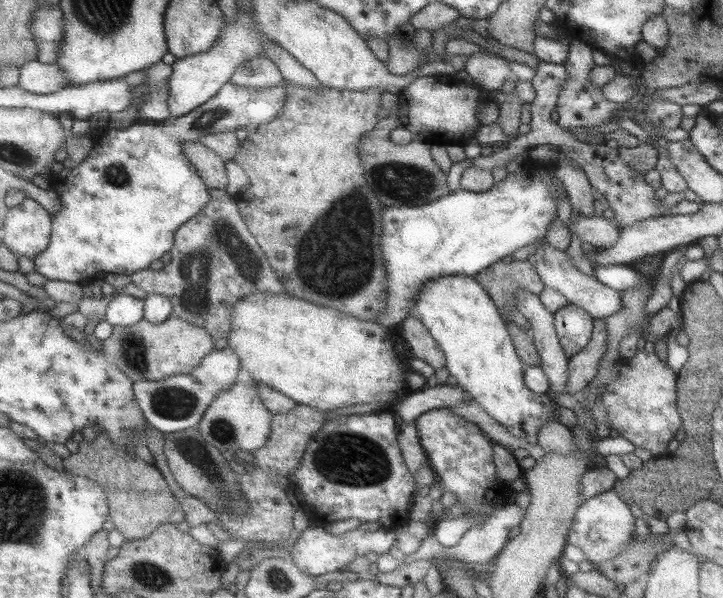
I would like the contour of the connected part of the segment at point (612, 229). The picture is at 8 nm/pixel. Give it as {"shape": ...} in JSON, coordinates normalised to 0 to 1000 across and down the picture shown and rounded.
{"shape":[[[804,360],[795,373],[786,371],[784,381],[798,393],[804,406],[816,408],[826,418],[848,413],[856,400],[859,383],[842,371],[842,366],[820,360]]]}

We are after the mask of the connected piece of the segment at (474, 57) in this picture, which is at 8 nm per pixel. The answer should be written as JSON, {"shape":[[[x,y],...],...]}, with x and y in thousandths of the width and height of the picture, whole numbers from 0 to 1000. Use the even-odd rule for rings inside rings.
{"shape":[[[665,85],[650,92],[642,107],[642,119],[651,127],[656,140],[676,152],[689,151],[707,129],[705,100]]]}

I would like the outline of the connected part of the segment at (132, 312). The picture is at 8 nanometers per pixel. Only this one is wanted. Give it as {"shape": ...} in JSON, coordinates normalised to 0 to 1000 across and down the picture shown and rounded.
{"shape":[[[165,487],[148,510],[145,535],[156,545],[184,545],[199,533],[201,510],[201,500],[187,498]]]}

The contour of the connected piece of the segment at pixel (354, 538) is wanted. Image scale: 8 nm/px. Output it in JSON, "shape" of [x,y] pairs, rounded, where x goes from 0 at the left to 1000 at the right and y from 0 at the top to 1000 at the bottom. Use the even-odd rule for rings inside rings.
{"shape":[[[426,880],[409,905],[408,916],[404,918],[404,933],[414,950],[423,958],[444,963],[452,957],[470,955],[472,950],[483,946],[491,940],[497,930],[505,930],[508,923],[521,925],[523,928],[537,925],[544,911],[549,910],[550,893],[541,883],[526,883],[512,890],[505,886],[484,886],[473,895],[458,893],[450,881]]]}

